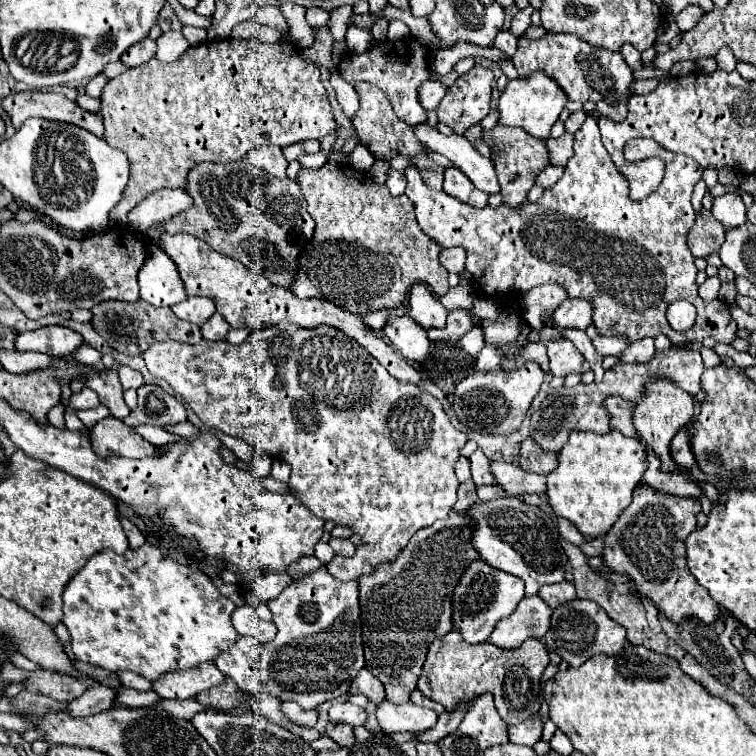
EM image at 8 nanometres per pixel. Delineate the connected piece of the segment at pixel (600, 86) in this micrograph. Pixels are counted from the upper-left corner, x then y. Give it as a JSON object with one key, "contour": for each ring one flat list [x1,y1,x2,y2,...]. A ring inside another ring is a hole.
{"contour":[[547,33,541,39,527,39,519,37,517,41,517,53,511,59,515,63,515,69,519,77,527,77,533,71,545,71,551,75,567,93,571,101,607,101,617,103,629,93,629,87,633,83,631,67,623,61,619,53,611,53,605,49,595,49,587,45,585,41,579,41,573,35,559,35,559,33]]}

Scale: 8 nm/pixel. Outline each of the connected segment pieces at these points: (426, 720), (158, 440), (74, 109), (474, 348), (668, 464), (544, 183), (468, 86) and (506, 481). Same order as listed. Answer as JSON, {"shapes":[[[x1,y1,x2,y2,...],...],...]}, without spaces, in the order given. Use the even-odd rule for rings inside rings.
{"shapes":[[[383,701,377,707,377,721,383,729,383,733,391,735,395,731,407,731,407,733,423,733,431,729,437,721,437,713,427,707,419,707,409,703,403,705,391,705,389,701]],[[137,425,137,427,133,427,135,429,135,433,139,433,145,441,149,441,149,443,153,443,153,445,169,445,169,443,173,443,173,441,177,441,179,437,177,435,173,435,173,433,167,433,167,431,163,431,161,427,153,427,153,425]],[[21,91,5,97,3,109,11,115,11,123,15,129,19,129,23,121,29,117,41,117,41,119,79,125,103,139,103,119,97,113,81,109,75,101,69,101,61,93]],[[477,329,475,331,469,331,469,335,465,335,463,347,465,347,465,351,469,355,477,355,481,351,481,347,483,347,483,333,477,331]],[[653,381,647,387,647,397,641,399,633,411,633,419,635,419,635,429,639,435,639,441,643,441,645,451,651,449,659,461,663,461,663,469,667,469,667,473,671,473,673,467,679,469,679,465,675,465,675,461,671,461,671,437,693,419,693,397,687,395,683,389,675,387,671,381]],[[549,165,545,167,539,177,537,177,537,185,541,185,543,189,549,189,551,185,555,185,555,181,559,181,559,177,563,175,563,167,555,167,555,165]],[[475,65,447,89,447,95,437,107,441,123,449,125,455,135,463,135,469,127,481,123,491,109,493,71]],[[491,463,491,471,497,479,497,485,503,487,509,495,515,493,545,493,547,487,547,475,539,475,539,473,527,473,523,469,519,469,513,463]]]}

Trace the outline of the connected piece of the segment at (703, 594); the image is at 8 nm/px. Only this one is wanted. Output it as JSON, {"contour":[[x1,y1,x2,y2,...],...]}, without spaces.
{"contour":[[643,483,635,489,633,503,621,513,605,537,605,563,617,573,631,575,639,585,639,593,653,599,657,609,675,623,689,617,713,623,719,613,719,605,711,599,707,589,695,581,685,559,685,539,687,533,695,529,697,511,701,511,697,501,661,495]]}

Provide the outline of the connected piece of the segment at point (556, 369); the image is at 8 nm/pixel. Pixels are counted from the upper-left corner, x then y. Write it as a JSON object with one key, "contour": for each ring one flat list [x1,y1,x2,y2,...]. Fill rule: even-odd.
{"contour":[[553,339,547,343,551,371,555,377,567,377,571,373,585,373,589,371,587,359,575,349,569,339]]}

